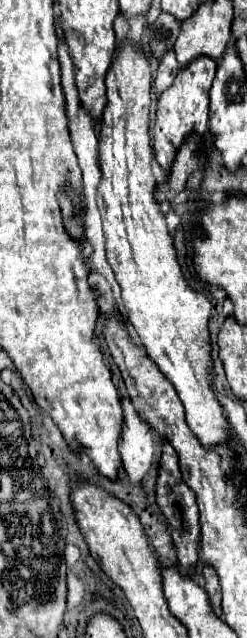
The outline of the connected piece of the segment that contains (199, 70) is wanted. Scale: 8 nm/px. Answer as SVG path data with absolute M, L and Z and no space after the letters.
M197 58L187 68L179 70L175 82L159 96L157 114L155 114L155 128L153 128L153 150L155 160L163 168L163 172L171 172L171 164L177 156L177 150L185 142L187 136L199 134L205 138L207 134L207 94L215 76L215 62L211 58Z

